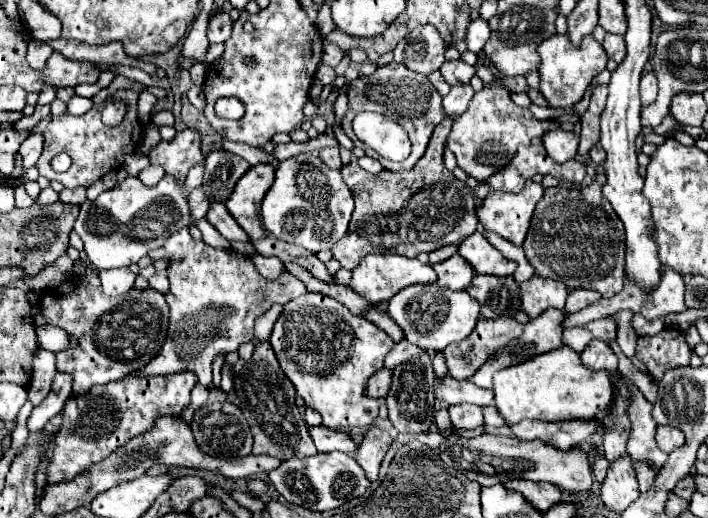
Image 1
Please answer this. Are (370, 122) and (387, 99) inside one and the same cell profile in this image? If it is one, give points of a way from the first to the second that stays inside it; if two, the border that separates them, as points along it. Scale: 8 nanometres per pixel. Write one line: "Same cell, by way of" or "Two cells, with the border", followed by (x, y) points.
Two cells, with the border (362, 145), (362, 142), (356, 137), (352, 128), (354, 117), (362, 111), (389, 115), (404, 128), (404, 131), (407, 131), (409, 137)

